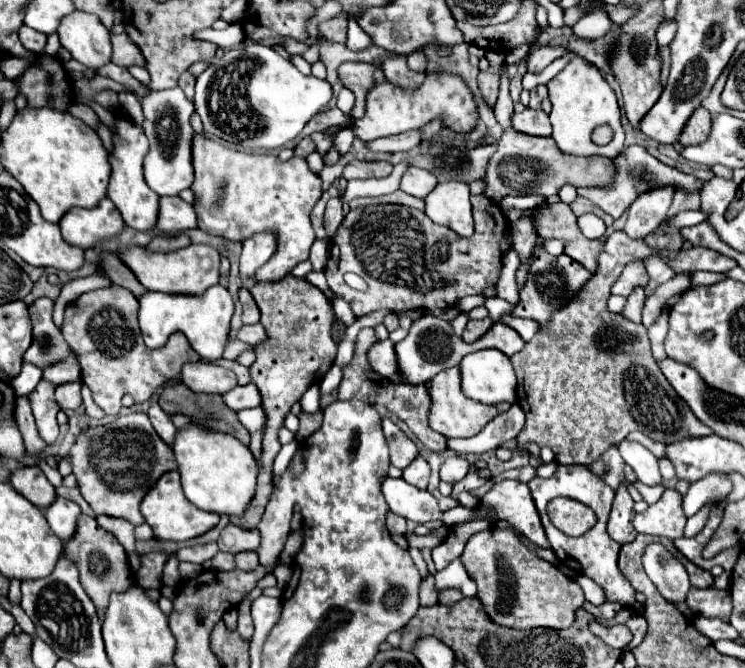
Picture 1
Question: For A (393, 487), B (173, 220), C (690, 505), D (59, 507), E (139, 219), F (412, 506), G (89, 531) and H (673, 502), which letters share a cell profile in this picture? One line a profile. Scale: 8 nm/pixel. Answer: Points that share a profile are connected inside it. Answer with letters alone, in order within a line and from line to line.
A F
B
C
D
E
G
H

